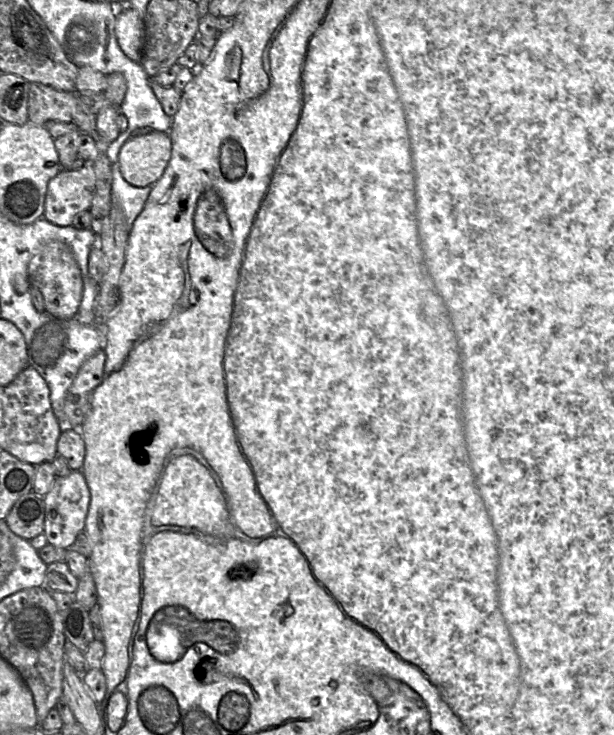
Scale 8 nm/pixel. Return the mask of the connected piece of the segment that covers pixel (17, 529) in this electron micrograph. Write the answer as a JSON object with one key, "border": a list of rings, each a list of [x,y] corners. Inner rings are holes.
{"border":[[[31,492],[15,502],[4,520],[14,534],[29,541],[44,533],[44,511],[43,497]]]}

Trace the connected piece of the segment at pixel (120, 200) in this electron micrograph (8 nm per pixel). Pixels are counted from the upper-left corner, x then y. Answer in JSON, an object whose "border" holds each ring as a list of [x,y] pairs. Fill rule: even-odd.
{"border":[[[112,165],[111,203],[121,206],[129,232],[143,210],[150,191],[151,187],[138,188],[128,184],[121,176],[118,166]]]}

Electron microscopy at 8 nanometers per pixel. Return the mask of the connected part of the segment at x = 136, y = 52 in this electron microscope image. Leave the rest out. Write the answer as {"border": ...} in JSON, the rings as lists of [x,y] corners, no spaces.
{"border":[[[125,7],[116,13],[115,33],[124,54],[140,63],[145,43],[145,27],[144,20],[136,10]]]}

